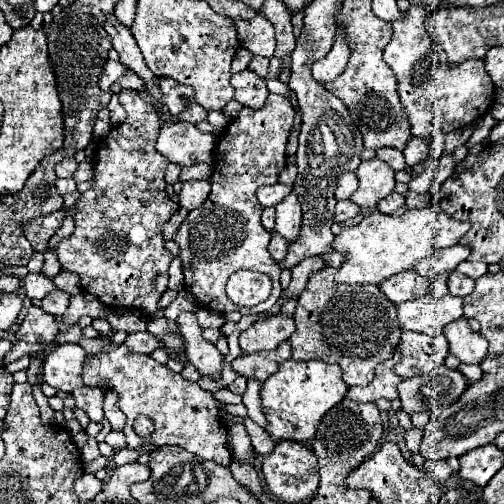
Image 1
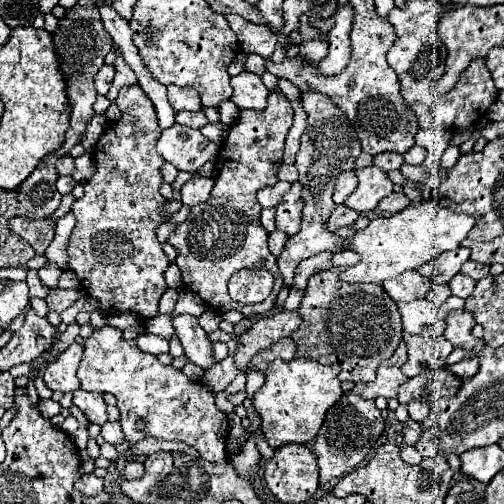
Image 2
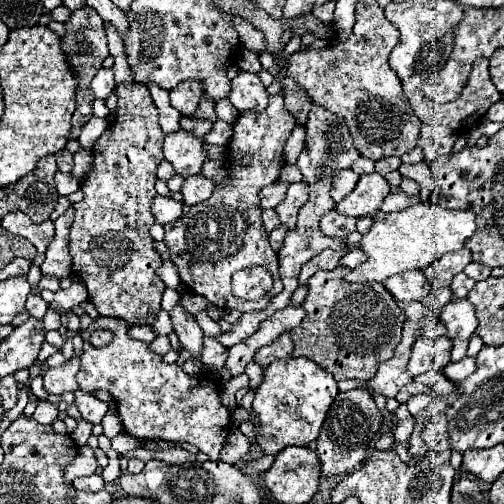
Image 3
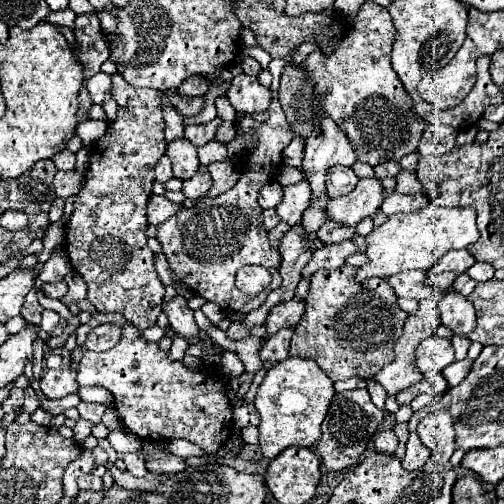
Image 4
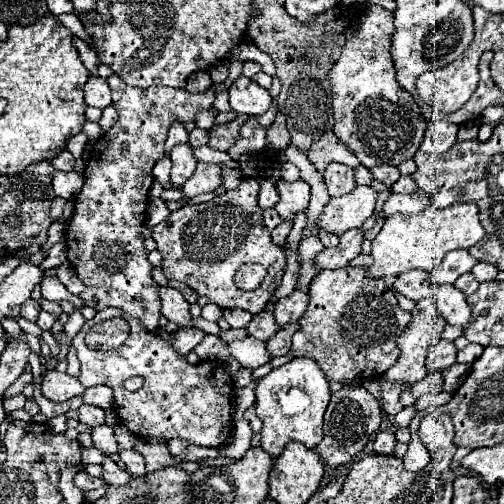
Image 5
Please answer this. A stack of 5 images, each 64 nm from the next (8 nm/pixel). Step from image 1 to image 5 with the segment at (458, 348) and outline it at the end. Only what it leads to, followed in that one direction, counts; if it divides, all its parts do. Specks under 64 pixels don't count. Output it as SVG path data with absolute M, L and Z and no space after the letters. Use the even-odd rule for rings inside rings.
M440 286L440 290L438 290L438 310L448 324L458 326L462 330L472 320L472 312L470 312L472 308L466 302L466 296L454 286Z

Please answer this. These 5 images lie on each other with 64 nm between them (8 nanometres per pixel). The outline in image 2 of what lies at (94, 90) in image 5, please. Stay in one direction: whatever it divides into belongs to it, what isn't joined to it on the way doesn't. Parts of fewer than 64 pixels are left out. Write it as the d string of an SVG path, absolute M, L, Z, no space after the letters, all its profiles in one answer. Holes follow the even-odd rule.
M104 64L104 66L100 68L100 72L98 72L96 80L94 80L98 94L106 94L106 92L110 90L110 84L112 84L114 76L116 76L116 68L114 68L114 66L108 66L108 64Z

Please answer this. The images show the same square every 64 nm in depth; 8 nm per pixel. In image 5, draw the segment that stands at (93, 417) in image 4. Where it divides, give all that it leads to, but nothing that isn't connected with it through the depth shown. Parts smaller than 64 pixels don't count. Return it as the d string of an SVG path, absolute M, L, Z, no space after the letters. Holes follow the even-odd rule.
M82 404L82 406L78 408L78 412L80 412L80 422L88 424L90 428L104 424L104 410L102 410L102 408L98 408L98 406Z

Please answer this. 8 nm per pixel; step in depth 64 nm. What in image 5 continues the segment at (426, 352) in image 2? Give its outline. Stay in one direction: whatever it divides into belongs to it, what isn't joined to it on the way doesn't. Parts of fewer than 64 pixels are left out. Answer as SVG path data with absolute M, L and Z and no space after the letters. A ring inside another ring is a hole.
M440 338L436 344L428 348L426 354L426 370L444 370L456 362L456 346L444 338Z

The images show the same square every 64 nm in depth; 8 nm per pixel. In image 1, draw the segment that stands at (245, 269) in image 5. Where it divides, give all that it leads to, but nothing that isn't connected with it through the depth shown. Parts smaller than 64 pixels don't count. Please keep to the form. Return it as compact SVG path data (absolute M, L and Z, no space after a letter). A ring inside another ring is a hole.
M240 270L230 276L230 282L226 284L226 294L238 308L252 308L270 296L270 288L270 278L262 276L260 272Z

